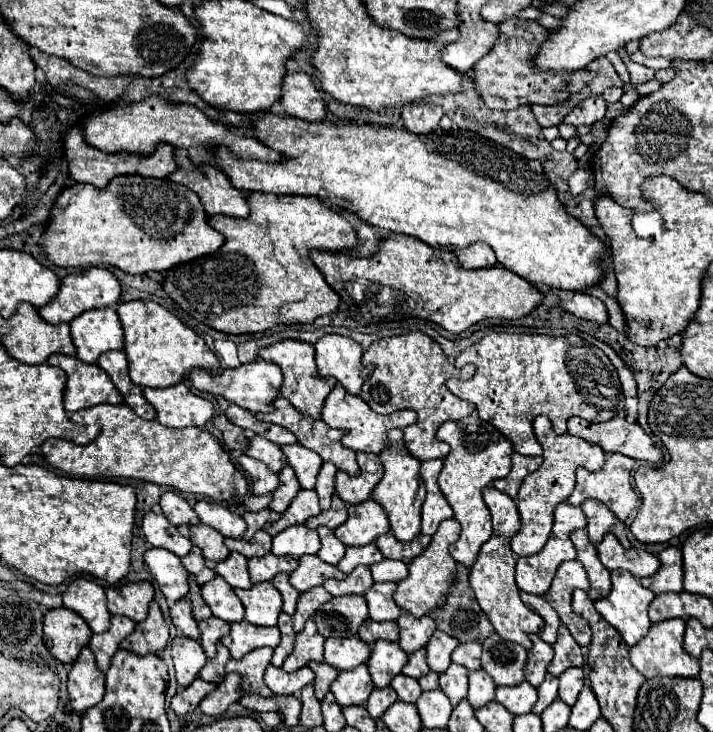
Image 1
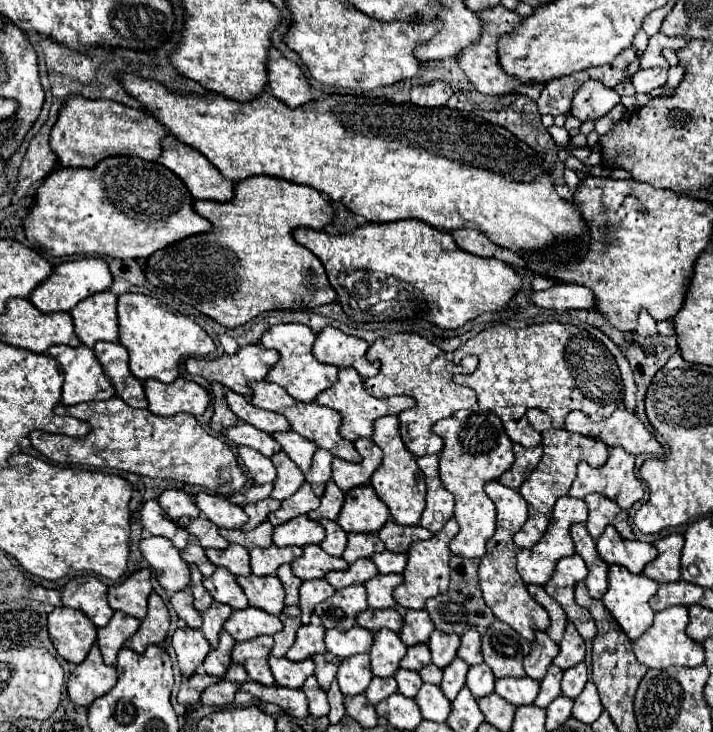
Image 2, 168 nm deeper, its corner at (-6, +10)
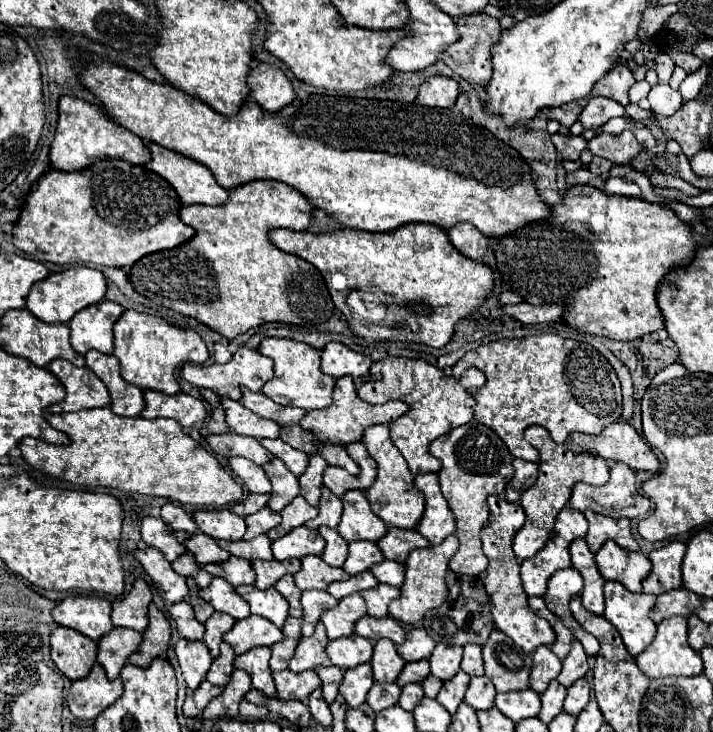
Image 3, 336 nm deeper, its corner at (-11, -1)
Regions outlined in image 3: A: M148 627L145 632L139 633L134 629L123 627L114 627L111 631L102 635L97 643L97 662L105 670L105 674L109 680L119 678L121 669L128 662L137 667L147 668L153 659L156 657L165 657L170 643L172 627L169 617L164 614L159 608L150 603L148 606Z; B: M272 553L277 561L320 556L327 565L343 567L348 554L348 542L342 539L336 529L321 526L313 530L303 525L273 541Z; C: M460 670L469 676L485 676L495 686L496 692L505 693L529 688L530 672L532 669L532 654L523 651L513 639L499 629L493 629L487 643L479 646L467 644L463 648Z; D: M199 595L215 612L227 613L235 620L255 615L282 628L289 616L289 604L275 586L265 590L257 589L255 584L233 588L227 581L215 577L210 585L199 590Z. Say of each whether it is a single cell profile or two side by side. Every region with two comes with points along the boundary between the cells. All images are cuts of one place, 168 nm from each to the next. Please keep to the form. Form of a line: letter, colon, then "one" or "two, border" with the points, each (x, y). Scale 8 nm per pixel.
A: two, border (142, 634), (138, 646), (128, 656), (128, 661)
B: two, border (316, 529), (324, 542), (324, 548), (320, 555)
C: two, border (482, 646), (481, 655), (484, 675)
D: two, border (235, 588), (234, 591), (247, 604), (252, 614)

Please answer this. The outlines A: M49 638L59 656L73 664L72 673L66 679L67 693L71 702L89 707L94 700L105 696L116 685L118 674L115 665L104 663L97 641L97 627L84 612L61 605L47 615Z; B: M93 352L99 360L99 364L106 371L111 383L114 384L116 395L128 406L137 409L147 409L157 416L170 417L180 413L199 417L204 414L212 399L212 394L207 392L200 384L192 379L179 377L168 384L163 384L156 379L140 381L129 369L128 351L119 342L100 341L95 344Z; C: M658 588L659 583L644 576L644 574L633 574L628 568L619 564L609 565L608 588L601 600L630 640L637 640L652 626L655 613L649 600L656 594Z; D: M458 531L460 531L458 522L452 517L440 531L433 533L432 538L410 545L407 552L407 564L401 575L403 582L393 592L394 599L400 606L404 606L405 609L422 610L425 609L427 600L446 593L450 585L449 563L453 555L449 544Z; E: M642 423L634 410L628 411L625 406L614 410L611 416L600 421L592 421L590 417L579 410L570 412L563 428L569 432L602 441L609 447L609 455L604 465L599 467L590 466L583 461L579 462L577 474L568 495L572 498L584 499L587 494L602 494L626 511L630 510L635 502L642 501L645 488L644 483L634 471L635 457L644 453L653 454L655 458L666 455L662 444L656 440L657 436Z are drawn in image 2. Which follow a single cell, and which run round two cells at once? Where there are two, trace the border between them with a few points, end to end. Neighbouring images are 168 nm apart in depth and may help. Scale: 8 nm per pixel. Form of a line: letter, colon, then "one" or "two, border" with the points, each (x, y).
A: two, border (95, 642), (89, 648), (85, 657), (73, 666)
B: two, border (143, 381), (145, 395), (147, 409)
C: one
D: one
E: two, border (609, 448), (621, 446), (635, 456)

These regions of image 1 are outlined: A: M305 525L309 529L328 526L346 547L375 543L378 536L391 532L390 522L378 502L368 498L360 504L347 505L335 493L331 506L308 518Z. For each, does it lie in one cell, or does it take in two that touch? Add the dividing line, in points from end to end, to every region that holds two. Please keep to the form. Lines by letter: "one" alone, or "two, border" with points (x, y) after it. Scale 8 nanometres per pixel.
A: two, border (347, 505), (347, 518), (333, 529)

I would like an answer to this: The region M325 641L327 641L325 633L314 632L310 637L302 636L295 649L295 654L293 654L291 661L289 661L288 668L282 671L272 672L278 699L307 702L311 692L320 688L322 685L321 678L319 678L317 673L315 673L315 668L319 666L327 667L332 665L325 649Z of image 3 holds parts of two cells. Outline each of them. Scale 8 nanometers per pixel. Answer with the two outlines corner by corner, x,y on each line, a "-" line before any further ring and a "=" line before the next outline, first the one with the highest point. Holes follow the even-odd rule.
312,633
310,637
301,637
295,654
289,661
289,670
295,673
302,671
315,670
319,666
331,666
331,660
326,652
327,637
325,633
=
289,668
272,672
278,699
307,702
311,692
320,688
321,678
315,670
295,673

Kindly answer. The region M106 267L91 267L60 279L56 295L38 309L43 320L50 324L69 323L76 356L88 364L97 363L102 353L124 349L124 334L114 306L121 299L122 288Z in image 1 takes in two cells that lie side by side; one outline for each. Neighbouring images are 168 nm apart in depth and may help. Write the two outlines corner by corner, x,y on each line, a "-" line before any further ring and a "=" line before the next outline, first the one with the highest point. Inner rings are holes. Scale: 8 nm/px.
91,267
60,279
56,295
45,306
38,309
43,320
50,324
69,323
82,312
100,307
114,307
121,299
122,288
114,274
106,267
=
114,307
82,312
69,326
76,356
82,362
95,364
102,353
124,349
124,334

